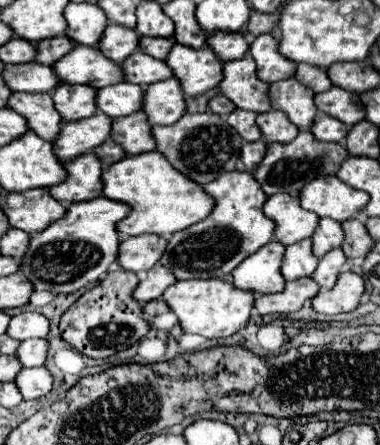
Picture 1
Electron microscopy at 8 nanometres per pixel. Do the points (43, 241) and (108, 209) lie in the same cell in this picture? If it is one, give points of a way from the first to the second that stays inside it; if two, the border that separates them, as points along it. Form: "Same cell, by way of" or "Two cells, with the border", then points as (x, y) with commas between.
Same cell, by way of (71, 227), (95, 210)

